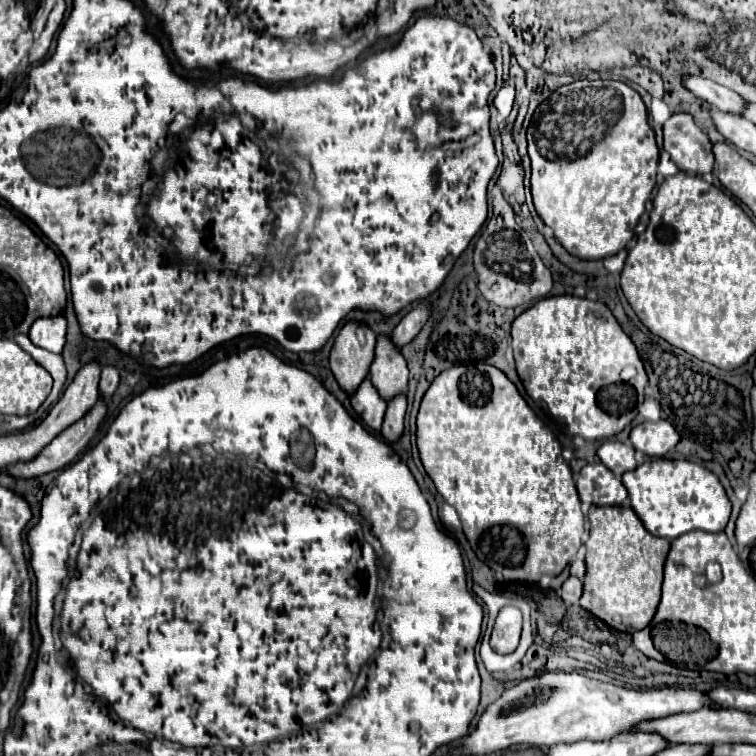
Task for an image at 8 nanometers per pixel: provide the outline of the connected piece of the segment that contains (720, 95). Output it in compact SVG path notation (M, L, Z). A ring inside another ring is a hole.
M684 74L682 76L682 86L686 86L694 96L706 100L708 104L716 106L718 110L726 110L732 114L740 114L740 110L744 108L744 100L732 92L730 88L716 84L704 76L694 76L694 74Z

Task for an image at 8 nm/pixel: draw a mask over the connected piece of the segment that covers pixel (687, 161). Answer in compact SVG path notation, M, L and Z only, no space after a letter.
M672 114L664 122L664 150L668 152L676 162L680 170L686 172L696 172L696 174L708 174L714 168L714 152L712 152L712 142L708 136L694 124L694 118L690 114Z

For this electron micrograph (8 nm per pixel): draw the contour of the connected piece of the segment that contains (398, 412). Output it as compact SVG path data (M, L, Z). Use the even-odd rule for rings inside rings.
M396 394L396 398L388 402L388 410L382 424L382 436L388 442L394 442L400 438L404 430L404 414L406 414L406 394Z

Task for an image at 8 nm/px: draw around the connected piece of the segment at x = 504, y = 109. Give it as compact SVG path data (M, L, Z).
M502 86L494 98L494 106L498 108L498 114L502 118L508 118L508 114L512 112L512 104L514 104L514 86Z

